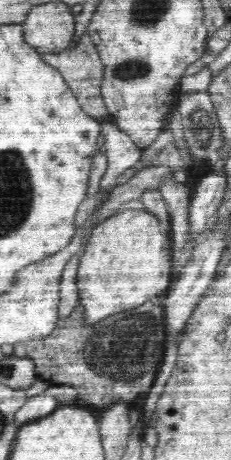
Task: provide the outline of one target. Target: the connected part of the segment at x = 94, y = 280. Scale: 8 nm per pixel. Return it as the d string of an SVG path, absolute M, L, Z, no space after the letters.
M128 209L110 216L91 231L90 239L81 253L77 269L77 292L79 303L85 309L86 323L98 323L108 315L120 313L146 303L152 295L165 295L170 288L170 239L164 235L158 218L146 211Z

